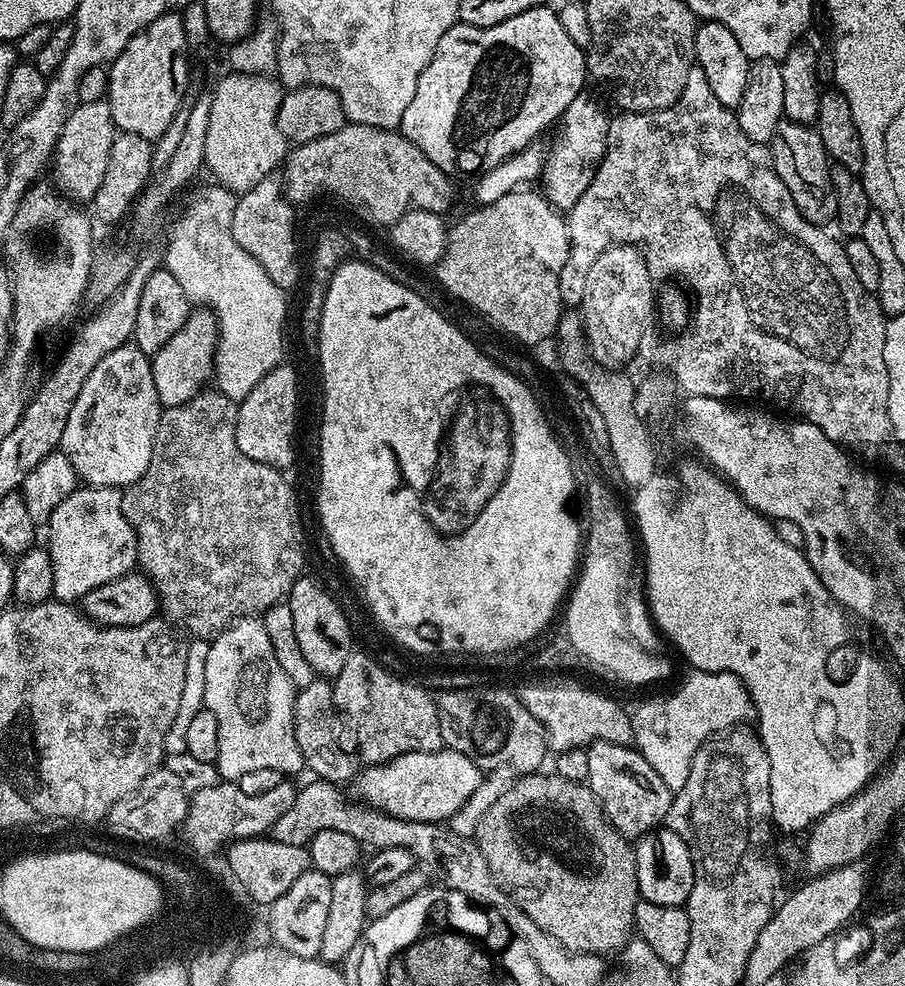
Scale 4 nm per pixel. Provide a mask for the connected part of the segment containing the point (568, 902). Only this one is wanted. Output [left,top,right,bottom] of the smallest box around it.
[474,774,640,953]

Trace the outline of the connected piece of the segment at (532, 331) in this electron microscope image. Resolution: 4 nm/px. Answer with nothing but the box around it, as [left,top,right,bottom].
[434,190,570,344]

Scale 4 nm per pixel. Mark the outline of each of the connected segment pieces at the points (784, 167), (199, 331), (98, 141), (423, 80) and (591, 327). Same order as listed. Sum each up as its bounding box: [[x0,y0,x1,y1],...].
[[770,119,838,225],[151,310,218,408],[50,99,117,202],[399,6,585,174],[582,244,656,366]]

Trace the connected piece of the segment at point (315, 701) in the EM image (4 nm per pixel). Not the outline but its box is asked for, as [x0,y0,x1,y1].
[294,678,358,786]

